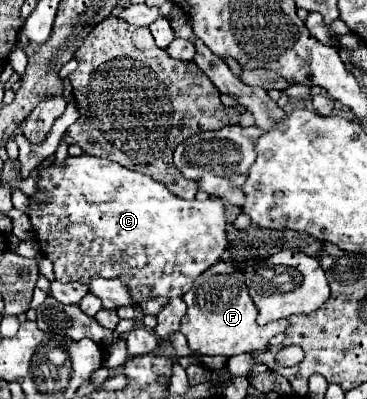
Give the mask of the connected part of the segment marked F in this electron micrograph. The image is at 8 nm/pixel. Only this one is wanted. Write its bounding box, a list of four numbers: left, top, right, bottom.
[181,262,289,356]

